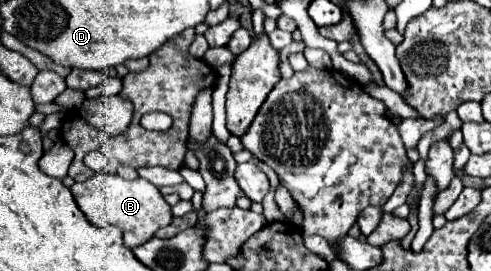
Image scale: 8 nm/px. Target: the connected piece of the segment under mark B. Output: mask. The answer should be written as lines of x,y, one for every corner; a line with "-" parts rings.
96,174
86,182
74,184
70,188
78,208
84,212
84,216
96,224
96,226
118,226
124,232
124,244
128,248
136,248
144,242
148,242
158,228
164,228
172,222
170,206
158,192
154,184
150,184
144,178
136,180
124,180
118,174

